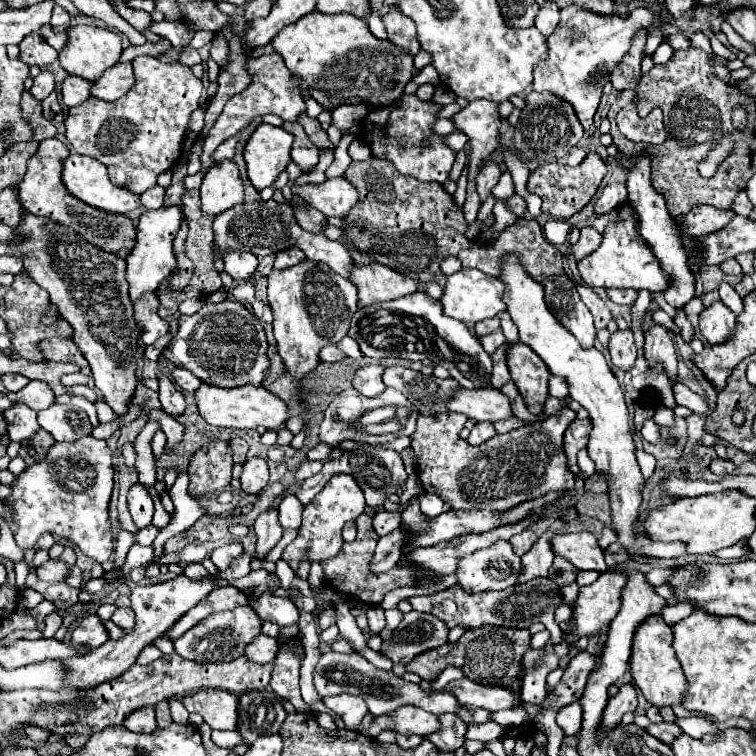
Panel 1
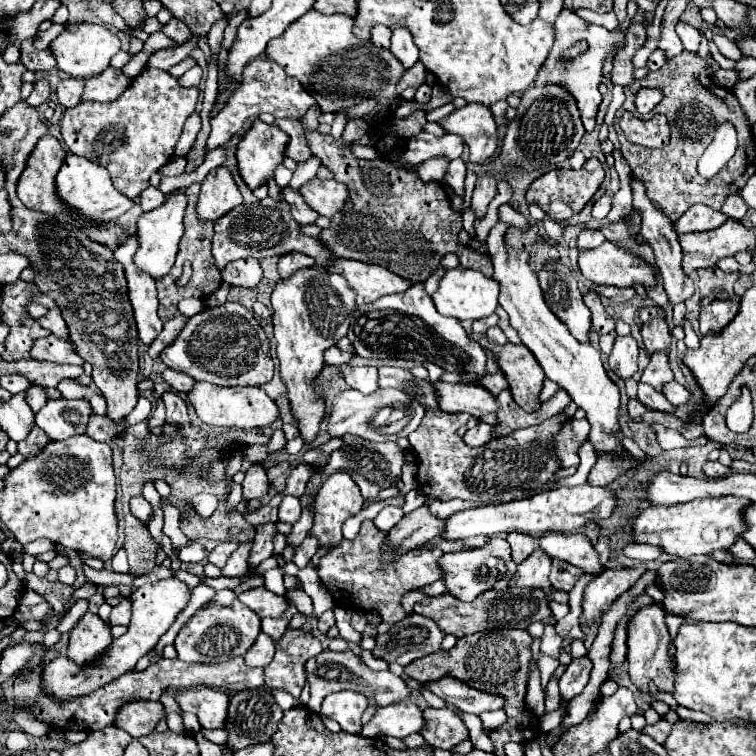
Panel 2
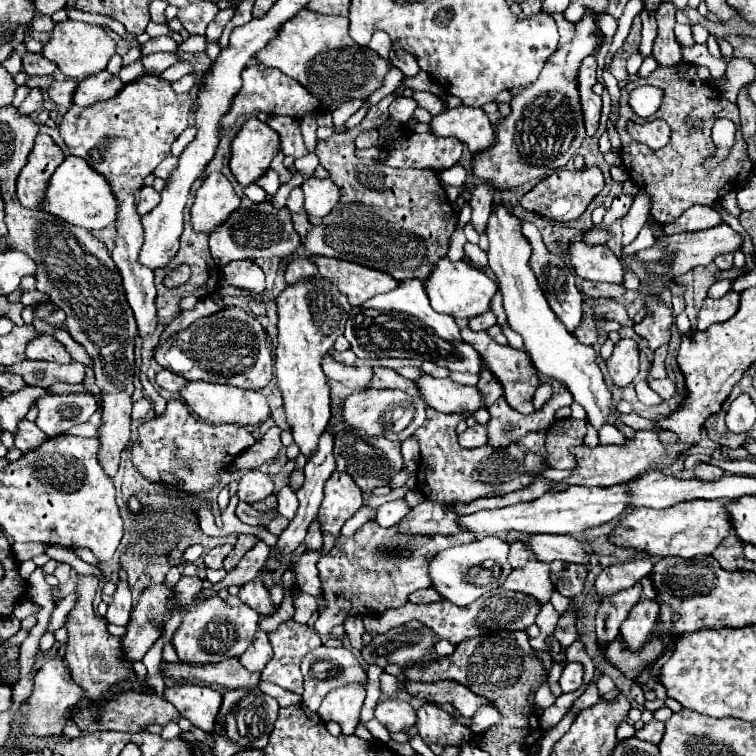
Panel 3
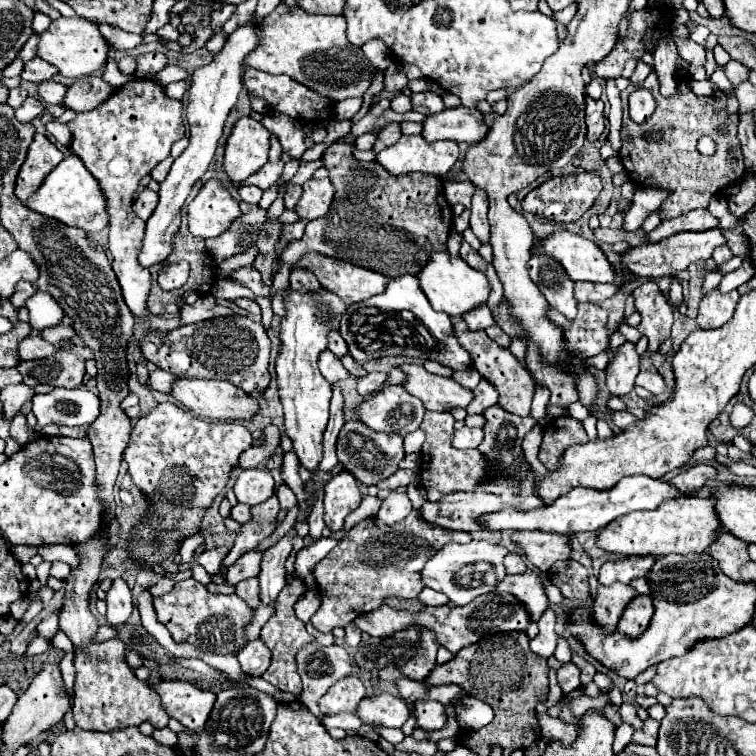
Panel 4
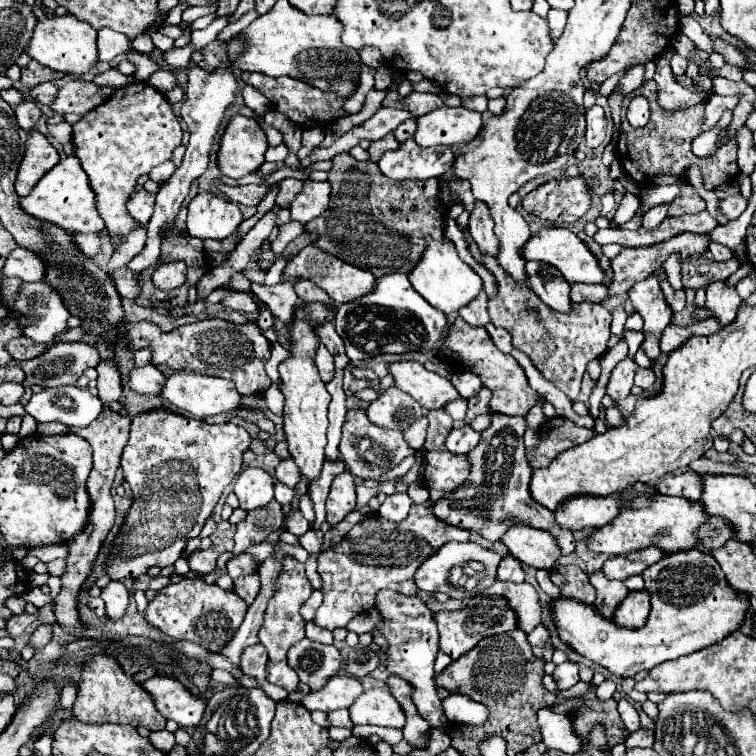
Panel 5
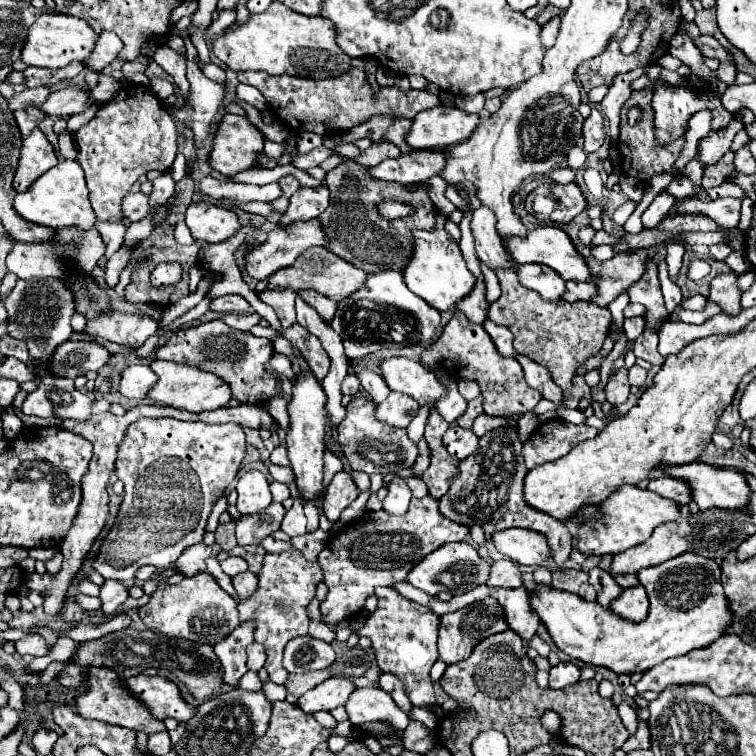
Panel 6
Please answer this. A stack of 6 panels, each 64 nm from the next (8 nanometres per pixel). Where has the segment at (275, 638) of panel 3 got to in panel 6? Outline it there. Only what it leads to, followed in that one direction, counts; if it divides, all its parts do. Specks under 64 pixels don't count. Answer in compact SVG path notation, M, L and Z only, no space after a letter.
M286 550L280 554L266 554L262 562L262 570L258 572L258 588L248 600L238 600L240 624L254 622L254 640L266 648L266 664L264 668L270 674L270 680L276 684L284 684L288 672L284 672L280 660L282 650L292 636L308 634L308 604L316 596L316 586L322 582L324 574L318 562L308 562L298 550Z

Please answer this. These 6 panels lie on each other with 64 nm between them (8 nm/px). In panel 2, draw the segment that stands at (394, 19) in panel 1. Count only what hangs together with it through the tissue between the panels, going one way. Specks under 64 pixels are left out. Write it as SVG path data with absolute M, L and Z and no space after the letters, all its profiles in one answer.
M392 28L390 52L396 54L398 60L402 60L400 64L406 70L410 70L418 62L418 48L412 44L412 36L408 36L408 32L404 32L404 28Z

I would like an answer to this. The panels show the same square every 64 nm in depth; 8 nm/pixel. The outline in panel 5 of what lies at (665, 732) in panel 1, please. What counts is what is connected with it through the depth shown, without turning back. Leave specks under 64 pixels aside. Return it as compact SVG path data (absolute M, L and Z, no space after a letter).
M640 712L640 728L626 738L624 746L626 748L636 748L636 746L640 746L640 748L652 748L652 744L654 744L652 718L646 716L644 712Z

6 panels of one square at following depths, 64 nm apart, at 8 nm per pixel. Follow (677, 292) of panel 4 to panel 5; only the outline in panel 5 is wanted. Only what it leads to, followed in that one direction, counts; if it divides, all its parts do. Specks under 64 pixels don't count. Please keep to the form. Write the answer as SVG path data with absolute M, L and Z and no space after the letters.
M672 254L668 258L668 262L664 262L664 272L666 272L668 282L672 284L672 288L680 290L682 282L680 282L680 256L678 254Z

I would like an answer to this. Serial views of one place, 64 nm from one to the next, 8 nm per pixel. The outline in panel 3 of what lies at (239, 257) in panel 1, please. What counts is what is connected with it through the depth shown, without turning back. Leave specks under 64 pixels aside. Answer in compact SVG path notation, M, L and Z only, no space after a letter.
M238 260L238 262L226 264L222 268L222 274L224 274L224 280L232 286L246 288L254 294L264 292L264 272L252 260Z

